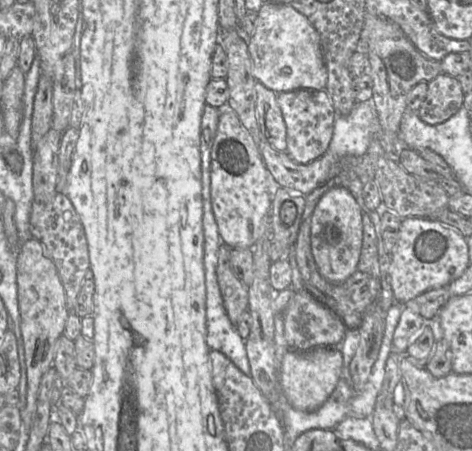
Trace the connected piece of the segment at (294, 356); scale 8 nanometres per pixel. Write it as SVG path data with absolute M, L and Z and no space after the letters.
M338 347L315 348L309 351L289 350L283 357L280 385L288 402L295 409L312 412L321 407L342 378L343 356Z

